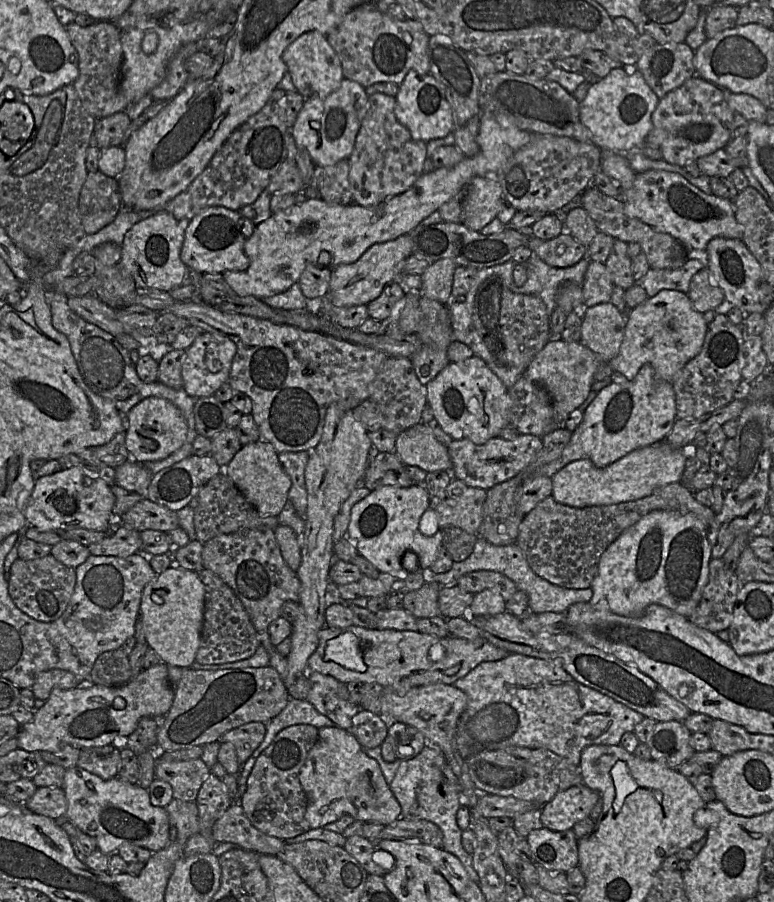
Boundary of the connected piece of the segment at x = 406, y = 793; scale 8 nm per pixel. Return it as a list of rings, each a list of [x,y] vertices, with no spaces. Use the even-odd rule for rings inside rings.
[[[427,743],[416,757],[406,761],[397,759],[391,763],[383,759],[381,746],[364,751],[378,762],[386,782],[401,806],[400,818],[411,821],[426,820],[437,825],[443,833],[442,848],[455,855],[470,879],[478,884],[479,877],[473,865],[473,858],[462,847],[462,830],[456,821],[457,812],[462,806],[462,797],[459,787],[450,785],[442,773],[441,769],[446,760],[441,750]]]

